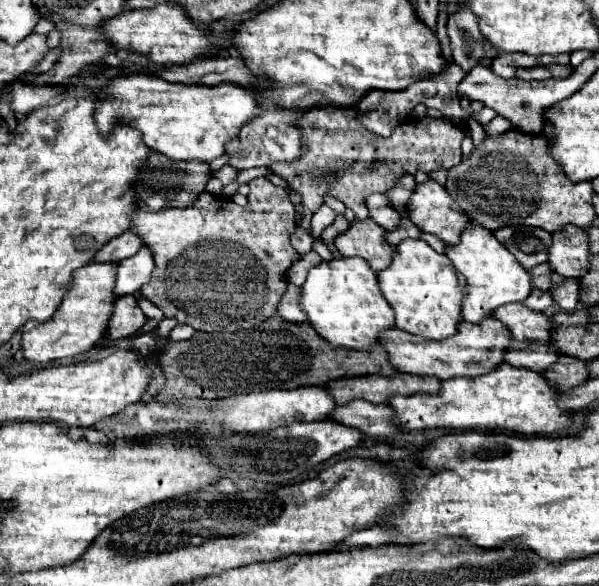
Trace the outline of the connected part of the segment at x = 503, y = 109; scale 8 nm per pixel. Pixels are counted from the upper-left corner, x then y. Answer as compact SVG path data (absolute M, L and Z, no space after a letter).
M480 64L476 68L472 68L458 86L460 94L466 94L470 100L478 100L484 106L496 110L500 116L510 120L516 130L526 132L526 134L540 134L546 108L552 106L554 102L568 98L576 88L580 88L580 86L574 84L572 76L570 78L548 78L548 80L540 80L540 82L528 82L528 80L518 80L518 78L504 80L504 78L492 74L492 70L488 66L480 66Z

